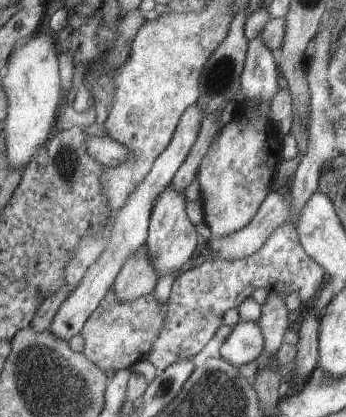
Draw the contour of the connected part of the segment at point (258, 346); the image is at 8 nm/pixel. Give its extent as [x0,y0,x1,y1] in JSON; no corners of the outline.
[220,322,264,367]

